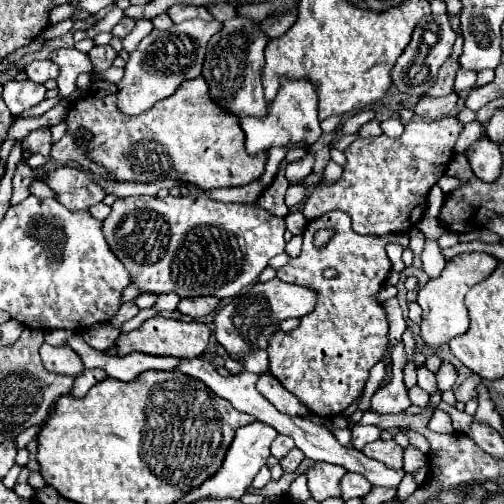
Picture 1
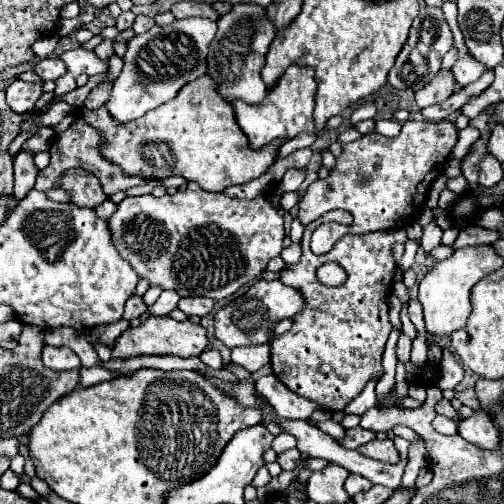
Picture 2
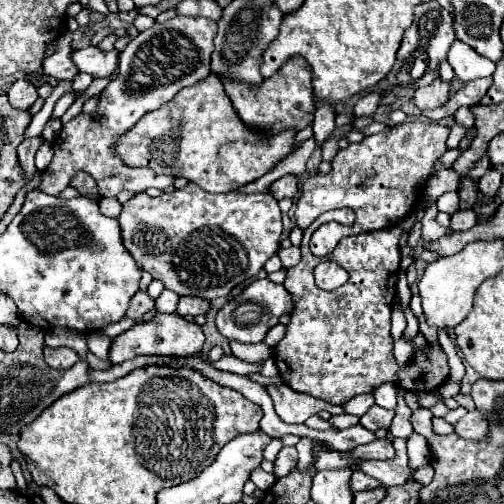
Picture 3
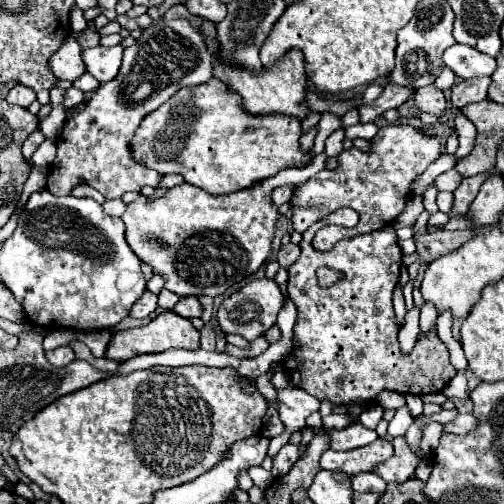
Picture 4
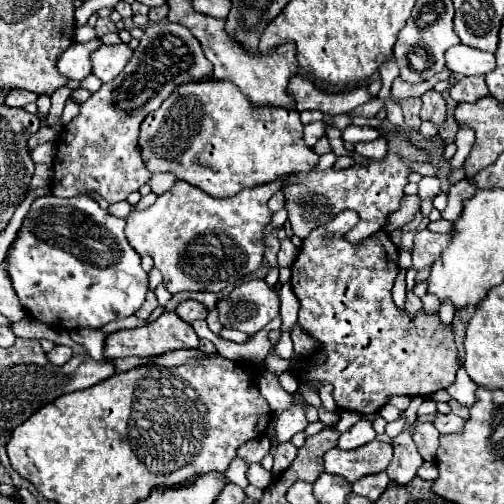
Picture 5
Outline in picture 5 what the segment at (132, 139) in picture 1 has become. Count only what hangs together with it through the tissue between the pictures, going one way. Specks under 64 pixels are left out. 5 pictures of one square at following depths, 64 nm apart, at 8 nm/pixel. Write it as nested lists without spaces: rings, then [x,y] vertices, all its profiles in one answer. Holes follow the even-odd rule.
[[[212,78],[176,88],[156,112],[144,118],[138,146],[150,172],[174,172],[214,198],[228,198],[282,174],[312,170],[318,156],[304,144],[302,128],[298,112],[252,108],[234,84]]]

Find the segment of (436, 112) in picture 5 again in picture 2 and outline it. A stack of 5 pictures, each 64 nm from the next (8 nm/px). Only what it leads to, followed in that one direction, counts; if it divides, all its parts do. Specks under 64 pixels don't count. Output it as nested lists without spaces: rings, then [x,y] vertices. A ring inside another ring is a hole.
[[[440,70],[430,84],[426,84],[422,90],[416,92],[416,104],[420,108],[436,102],[444,102],[454,92],[456,80],[452,76],[452,70]]]

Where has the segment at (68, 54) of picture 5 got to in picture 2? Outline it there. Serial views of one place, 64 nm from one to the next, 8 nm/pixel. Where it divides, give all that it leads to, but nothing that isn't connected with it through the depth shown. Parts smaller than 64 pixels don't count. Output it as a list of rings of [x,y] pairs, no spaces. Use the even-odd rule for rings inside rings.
[[[60,58],[38,60],[32,70],[34,70],[34,74],[38,74],[42,78],[42,82],[46,82],[46,80],[58,80],[66,72],[64,62]]]

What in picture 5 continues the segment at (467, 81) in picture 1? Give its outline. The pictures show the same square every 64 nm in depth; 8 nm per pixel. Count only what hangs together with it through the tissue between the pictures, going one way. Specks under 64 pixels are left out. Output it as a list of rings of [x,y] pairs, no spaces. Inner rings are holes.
[[[458,44],[446,50],[446,68],[458,76],[476,76],[492,72],[496,68],[496,60],[490,52]]]

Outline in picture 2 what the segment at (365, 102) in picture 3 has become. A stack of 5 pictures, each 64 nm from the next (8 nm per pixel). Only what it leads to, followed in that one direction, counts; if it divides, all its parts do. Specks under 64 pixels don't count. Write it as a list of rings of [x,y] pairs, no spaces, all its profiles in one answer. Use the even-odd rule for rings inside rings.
[[[362,104],[362,106],[358,106],[358,108],[354,110],[354,114],[352,114],[352,126],[356,126],[356,124],[362,122],[362,120],[374,118],[374,114],[376,114],[374,104]]]

